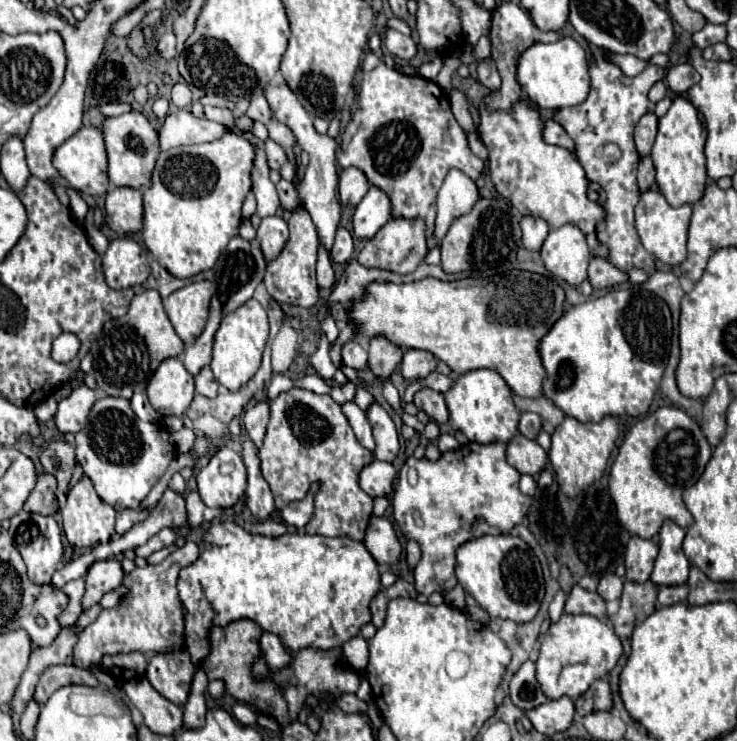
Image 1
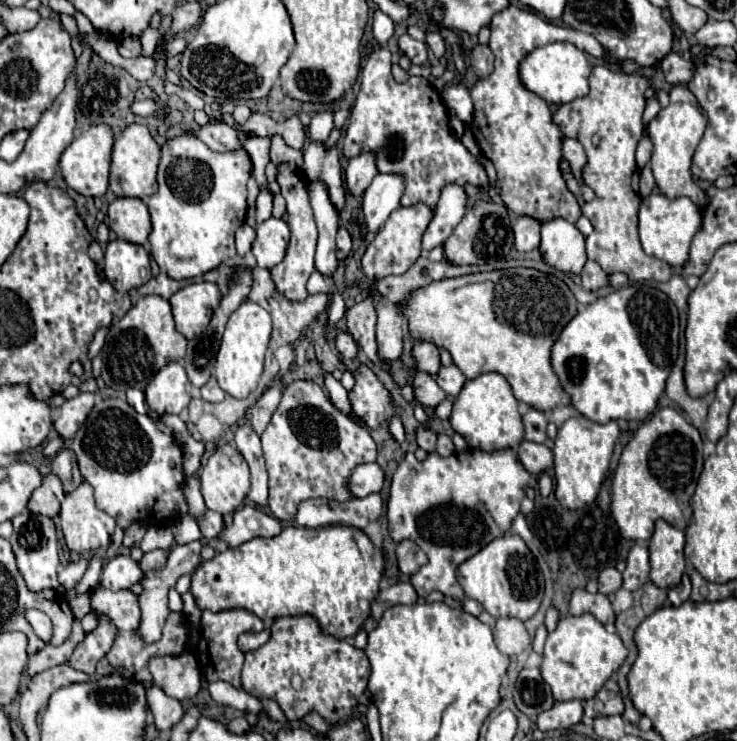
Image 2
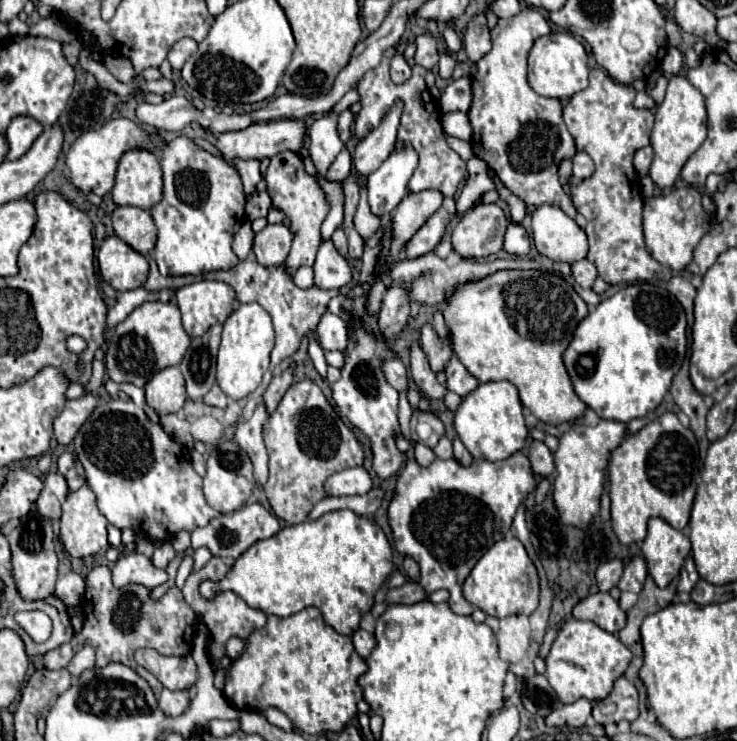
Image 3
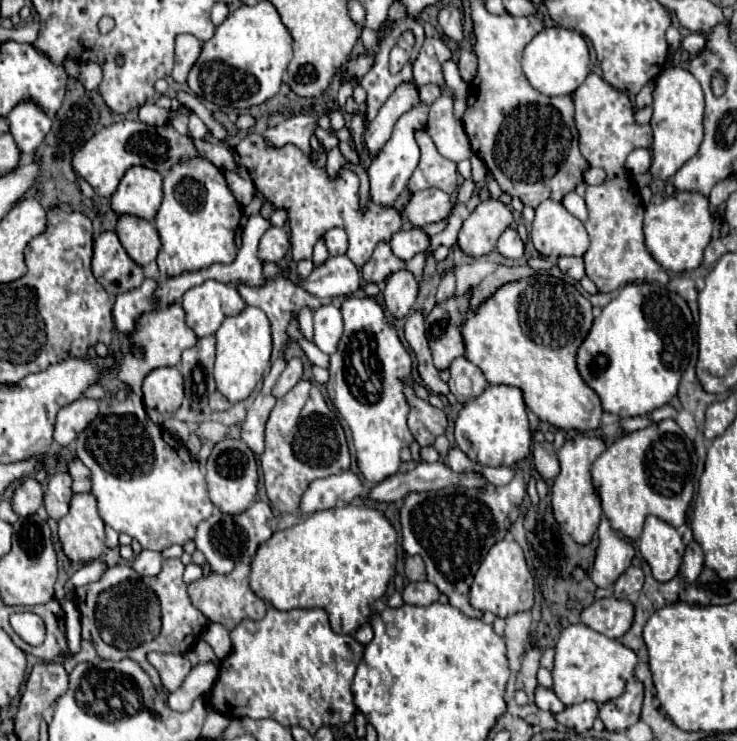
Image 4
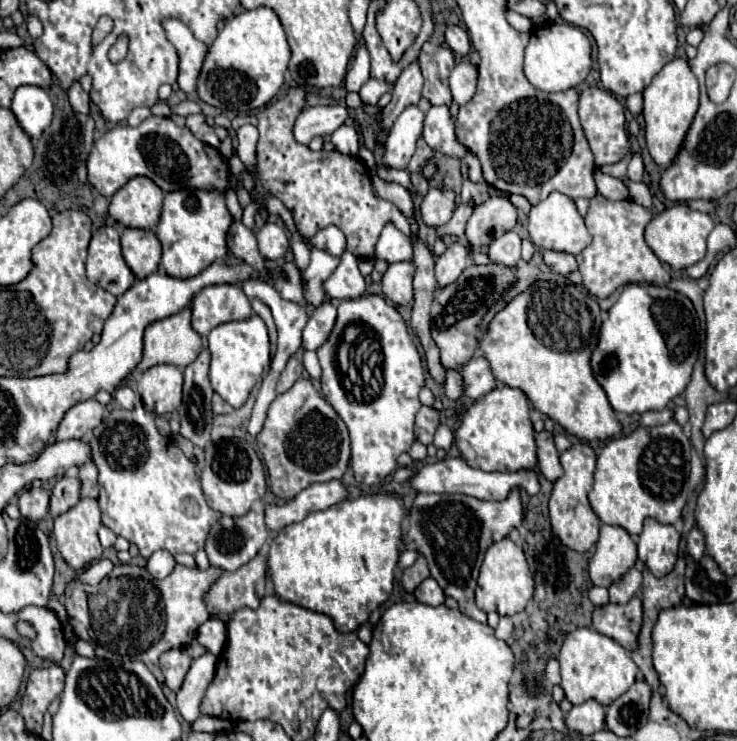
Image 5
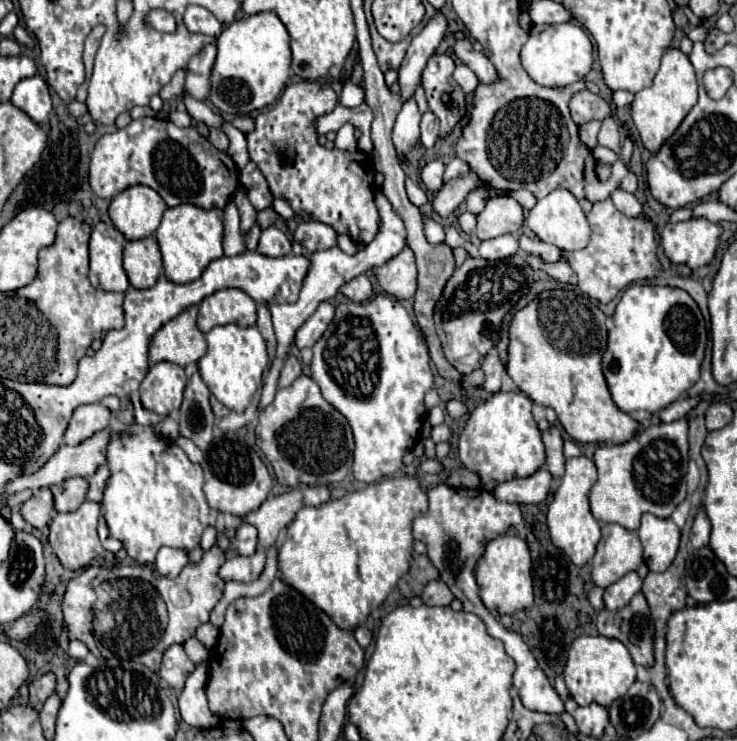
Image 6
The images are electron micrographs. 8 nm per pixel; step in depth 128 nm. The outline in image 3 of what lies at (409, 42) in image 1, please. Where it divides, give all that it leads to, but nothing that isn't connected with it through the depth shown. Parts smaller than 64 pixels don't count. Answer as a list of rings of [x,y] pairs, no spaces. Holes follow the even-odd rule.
[[[420,34],[416,36],[416,54],[414,60],[416,64],[432,70],[438,62],[438,50],[436,50],[436,40],[430,34]]]

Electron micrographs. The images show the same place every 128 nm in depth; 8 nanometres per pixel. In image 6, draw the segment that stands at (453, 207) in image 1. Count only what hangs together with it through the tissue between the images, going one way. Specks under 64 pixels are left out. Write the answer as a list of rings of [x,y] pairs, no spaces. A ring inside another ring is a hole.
[[[380,188],[376,190],[376,206],[378,206],[378,212],[380,212],[380,218],[382,218],[382,228],[380,228],[378,236],[366,248],[358,250],[354,256],[344,254],[338,246],[334,246],[330,250],[314,252],[310,256],[310,268],[308,268],[308,274],[304,278],[304,284],[302,284],[302,290],[300,290],[300,298],[294,304],[266,304],[270,314],[272,314],[274,332],[276,332],[276,338],[278,338],[278,352],[276,352],[276,360],[270,366],[268,380],[264,380],[264,388],[262,388],[262,398],[260,398],[258,410],[264,410],[274,400],[274,394],[278,390],[278,386],[276,386],[278,384],[278,374],[280,374],[280,370],[284,366],[284,360],[288,356],[290,344],[294,342],[296,330],[314,314],[318,304],[324,302],[324,300],[330,300],[332,296],[336,296],[338,288],[344,282],[348,282],[350,278],[354,278],[358,274],[364,274],[368,268],[384,266],[388,260],[392,260],[394,256],[398,256],[406,248],[406,228],[404,228],[404,222],[396,216],[396,212],[392,212],[392,204],[388,204],[388,198],[382,194]]]

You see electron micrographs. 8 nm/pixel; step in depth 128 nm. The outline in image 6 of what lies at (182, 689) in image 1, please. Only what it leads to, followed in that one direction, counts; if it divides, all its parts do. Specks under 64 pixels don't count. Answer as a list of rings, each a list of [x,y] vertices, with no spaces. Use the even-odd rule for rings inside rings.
[[[174,644],[172,648],[168,648],[168,650],[164,652],[162,666],[160,666],[160,676],[168,682],[170,688],[182,690],[186,676],[188,676],[194,668],[196,668],[196,664],[188,658],[188,654],[186,654],[184,648],[182,648],[182,644]]]

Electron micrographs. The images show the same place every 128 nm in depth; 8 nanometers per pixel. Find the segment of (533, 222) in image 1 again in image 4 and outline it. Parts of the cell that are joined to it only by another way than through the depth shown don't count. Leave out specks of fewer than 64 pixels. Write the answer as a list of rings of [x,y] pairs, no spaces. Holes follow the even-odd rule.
[[[514,228],[504,230],[504,234],[498,240],[498,252],[504,258],[510,258],[510,260],[516,260],[516,258],[524,256],[524,242]]]

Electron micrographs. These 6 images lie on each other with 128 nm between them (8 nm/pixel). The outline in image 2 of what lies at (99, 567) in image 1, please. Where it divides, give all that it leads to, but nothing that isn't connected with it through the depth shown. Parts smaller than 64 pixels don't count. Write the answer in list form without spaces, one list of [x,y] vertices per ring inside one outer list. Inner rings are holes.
[[[116,556],[104,566],[100,574],[100,584],[104,584],[104,588],[110,590],[122,590],[140,582],[142,576],[144,572],[130,556]],[[82,594],[82,596],[76,596],[76,598],[68,600],[68,604],[70,604],[70,608],[72,608],[72,612],[78,620],[82,620],[90,612],[90,600],[92,600],[90,594]]]

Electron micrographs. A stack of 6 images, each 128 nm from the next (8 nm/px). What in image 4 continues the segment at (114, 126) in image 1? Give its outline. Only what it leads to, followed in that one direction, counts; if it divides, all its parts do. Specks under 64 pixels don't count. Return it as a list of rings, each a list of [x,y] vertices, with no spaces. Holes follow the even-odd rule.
[[[132,166],[122,176],[118,190],[112,194],[116,214],[134,214],[152,220],[162,204],[162,176],[146,166]]]

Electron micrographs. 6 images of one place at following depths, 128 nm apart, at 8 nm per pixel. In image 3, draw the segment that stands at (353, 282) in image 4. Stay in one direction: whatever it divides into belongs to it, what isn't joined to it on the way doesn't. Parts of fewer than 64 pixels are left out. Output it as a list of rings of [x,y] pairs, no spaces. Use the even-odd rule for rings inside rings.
[[[322,240],[314,262],[314,280],[318,288],[342,288],[352,280],[346,258],[338,254],[332,240]]]

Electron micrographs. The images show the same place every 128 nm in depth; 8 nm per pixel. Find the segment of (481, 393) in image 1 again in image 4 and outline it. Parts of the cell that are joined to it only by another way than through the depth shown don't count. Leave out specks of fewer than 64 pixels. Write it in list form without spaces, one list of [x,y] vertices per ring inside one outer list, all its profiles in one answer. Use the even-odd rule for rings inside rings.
[[[488,386],[480,396],[472,398],[470,402],[464,404],[456,418],[456,428],[454,428],[456,444],[458,448],[468,454],[470,460],[478,462],[480,466],[514,466],[516,462],[524,460],[530,454],[530,444],[532,444],[532,432],[528,426],[528,416],[526,416],[526,406],[522,400],[522,392],[516,386]]]

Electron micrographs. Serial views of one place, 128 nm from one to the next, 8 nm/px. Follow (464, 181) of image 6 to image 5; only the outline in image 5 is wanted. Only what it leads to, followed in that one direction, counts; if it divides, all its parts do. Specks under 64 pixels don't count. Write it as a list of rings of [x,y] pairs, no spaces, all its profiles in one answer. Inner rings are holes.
[[[430,188],[428,194],[422,198],[422,204],[420,204],[422,222],[428,224],[428,226],[446,224],[452,216],[454,206],[456,206],[456,202],[454,202],[454,192],[452,190]]]

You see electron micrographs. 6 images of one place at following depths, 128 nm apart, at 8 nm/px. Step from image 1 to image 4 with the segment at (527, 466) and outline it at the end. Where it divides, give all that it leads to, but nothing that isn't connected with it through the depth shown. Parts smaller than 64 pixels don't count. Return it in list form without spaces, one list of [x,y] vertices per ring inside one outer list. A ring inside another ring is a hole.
[[[536,442],[532,446],[532,458],[534,458],[534,466],[538,470],[538,474],[548,480],[548,478],[556,478],[558,472],[560,472],[560,466],[558,466],[558,458],[556,458],[556,452],[552,448],[552,444],[548,442]]]

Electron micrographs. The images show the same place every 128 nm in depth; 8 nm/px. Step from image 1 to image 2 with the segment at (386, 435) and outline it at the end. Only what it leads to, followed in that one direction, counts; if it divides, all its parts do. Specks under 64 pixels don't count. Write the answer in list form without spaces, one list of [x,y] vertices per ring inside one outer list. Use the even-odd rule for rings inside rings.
[[[362,366],[356,374],[356,386],[350,392],[350,402],[354,414],[370,428],[378,428],[386,418],[384,418],[384,406],[390,402],[390,392],[378,382],[378,378]]]

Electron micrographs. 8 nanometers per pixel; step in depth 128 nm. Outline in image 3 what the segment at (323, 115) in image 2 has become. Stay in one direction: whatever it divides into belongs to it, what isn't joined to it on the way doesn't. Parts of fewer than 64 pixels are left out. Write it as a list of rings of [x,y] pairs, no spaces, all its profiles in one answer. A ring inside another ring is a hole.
[[[350,90],[350,92],[346,92],[344,98],[332,108],[332,112],[334,112],[334,114],[340,114],[340,112],[344,112],[346,108],[350,108],[350,106],[356,104],[356,102],[358,102],[358,92],[356,92],[356,90]]]

